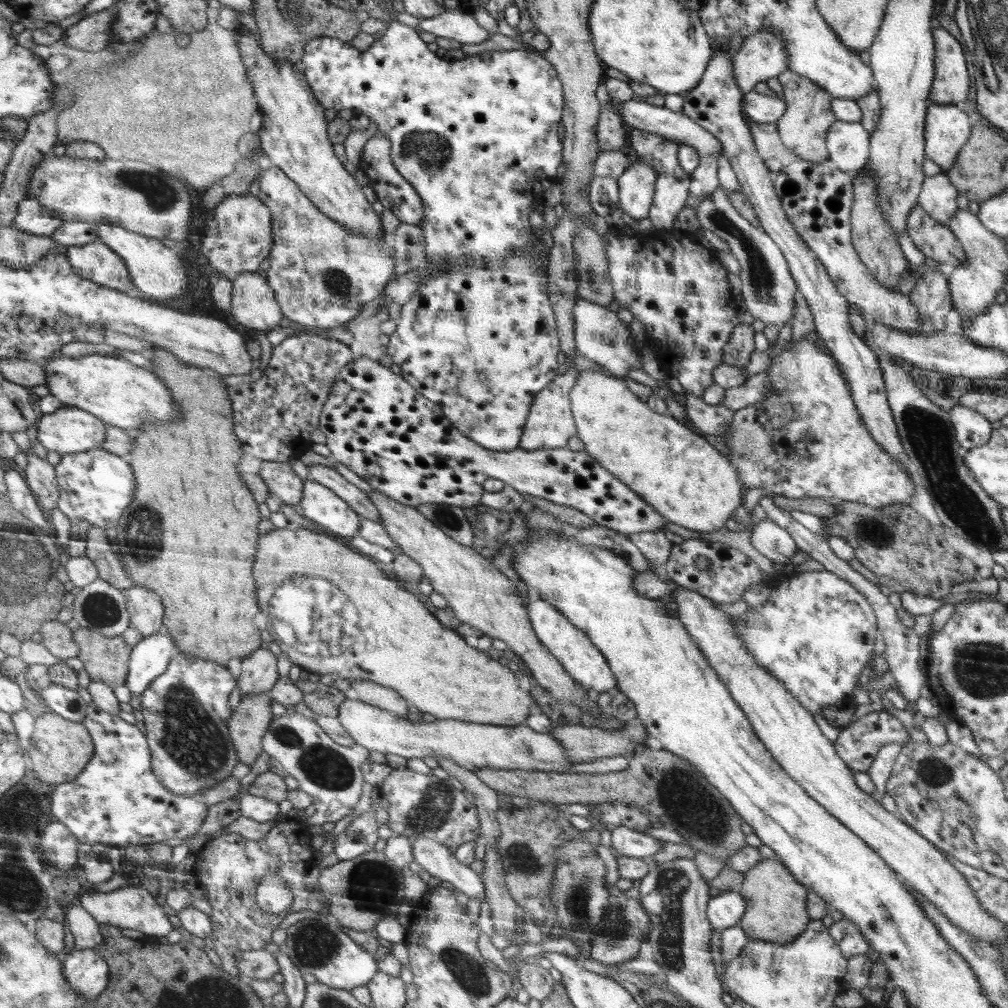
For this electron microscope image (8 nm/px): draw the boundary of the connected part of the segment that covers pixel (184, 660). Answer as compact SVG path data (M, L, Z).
M177 655L168 671L148 688L143 698L144 723L153 750L154 771L160 782L180 796L196 796L209 788L218 786L234 774L236 764L241 762L238 749L231 733L230 723L233 710L230 708L232 692L238 686L237 673L218 662L204 658L190 658L190 655Z

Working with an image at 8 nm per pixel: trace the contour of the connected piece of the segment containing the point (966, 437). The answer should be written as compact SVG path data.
M956 405L951 409L954 431L961 446L970 450L986 444L993 431L991 423L979 412L966 405Z

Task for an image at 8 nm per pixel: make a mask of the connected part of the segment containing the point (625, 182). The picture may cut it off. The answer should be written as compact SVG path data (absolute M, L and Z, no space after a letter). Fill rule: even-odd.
M636 162L617 179L620 210L632 220L648 218L648 208L652 208L652 196L656 193L657 172L650 164Z

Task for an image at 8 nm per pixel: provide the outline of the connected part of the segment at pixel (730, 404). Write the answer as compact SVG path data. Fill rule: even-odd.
M758 373L750 376L744 384L736 388L725 389L724 398L719 404L728 407L731 411L737 411L744 409L745 406L757 404L758 401L764 401L772 390L774 388L769 374Z

